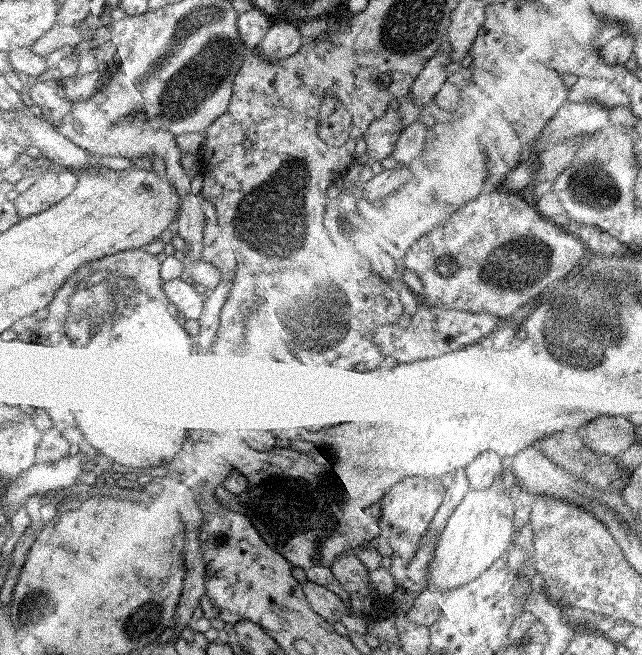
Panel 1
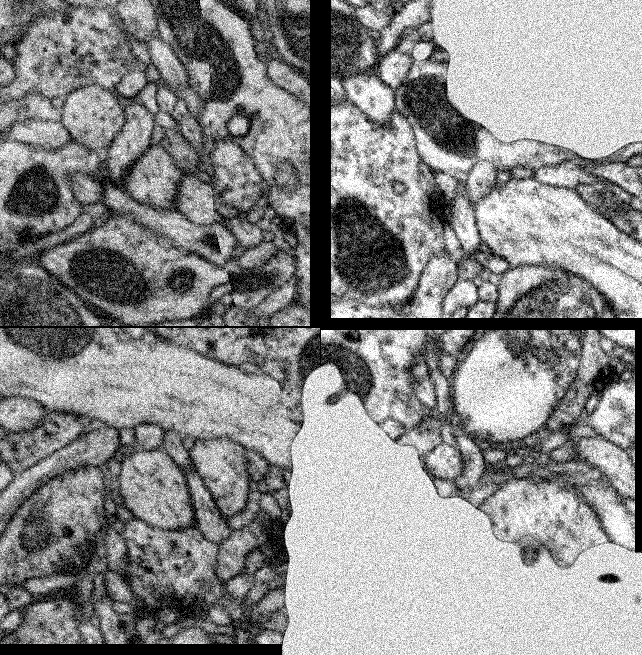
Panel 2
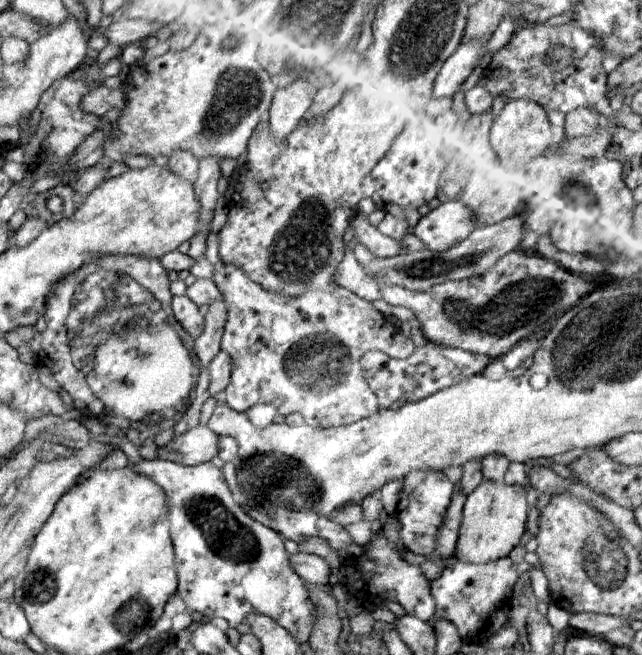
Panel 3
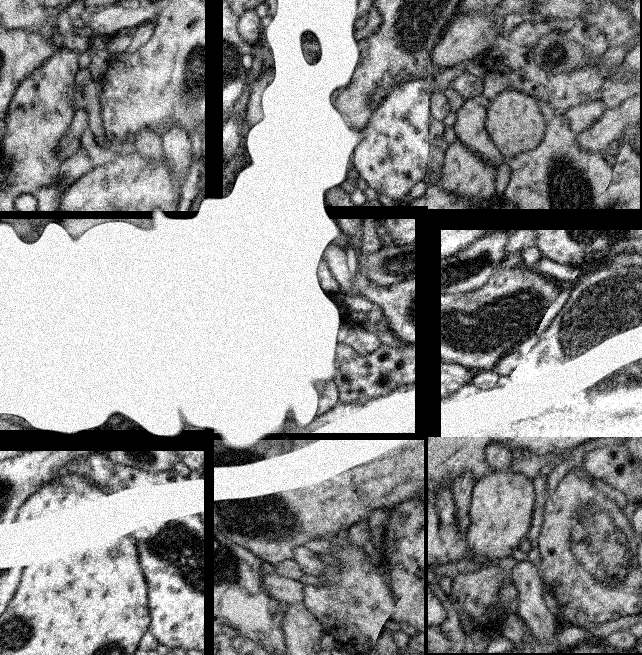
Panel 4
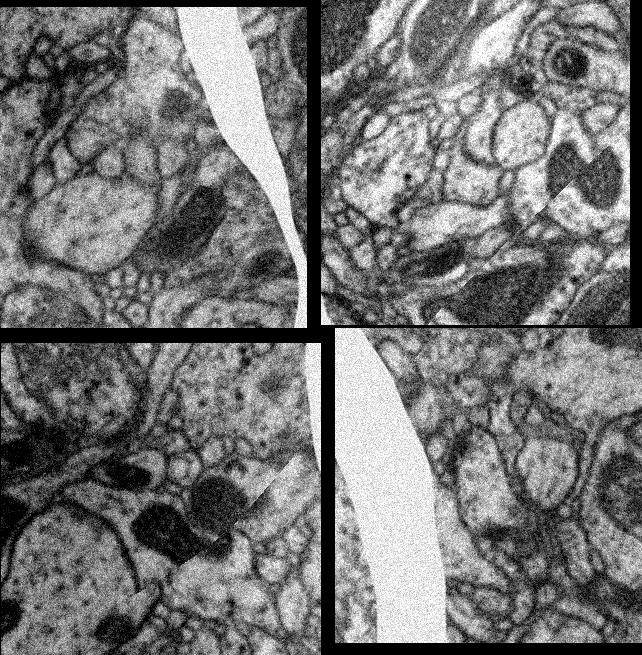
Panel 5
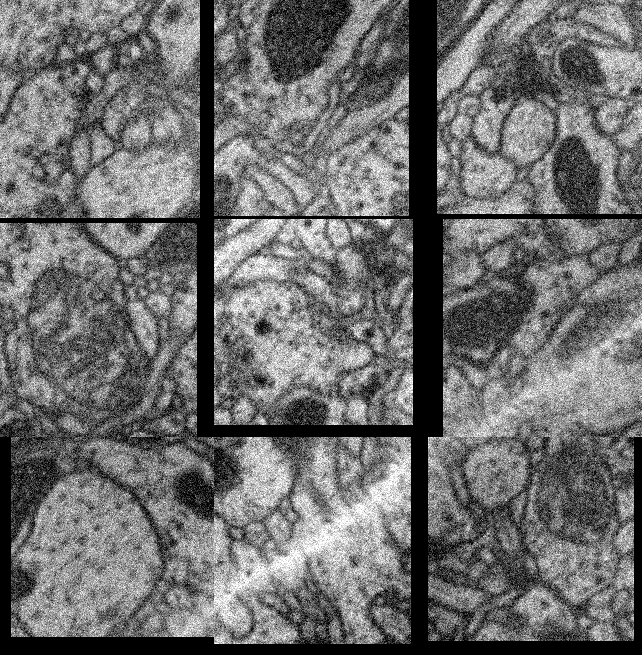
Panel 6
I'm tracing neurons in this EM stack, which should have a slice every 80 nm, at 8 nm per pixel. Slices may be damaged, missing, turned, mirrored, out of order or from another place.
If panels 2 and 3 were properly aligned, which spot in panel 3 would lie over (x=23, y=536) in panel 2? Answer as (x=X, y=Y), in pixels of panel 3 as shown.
(x=622, y=572)

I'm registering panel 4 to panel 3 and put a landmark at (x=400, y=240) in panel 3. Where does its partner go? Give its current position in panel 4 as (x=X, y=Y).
(x=365, y=233)

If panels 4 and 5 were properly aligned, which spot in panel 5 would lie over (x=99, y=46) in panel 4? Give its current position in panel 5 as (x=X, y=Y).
(x=65, y=76)

